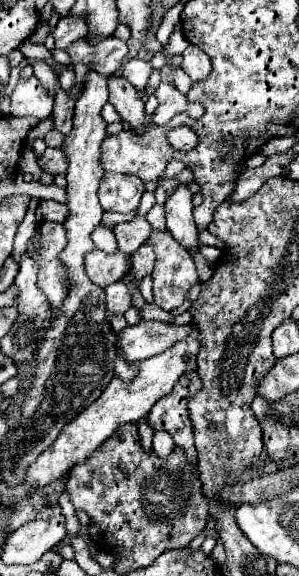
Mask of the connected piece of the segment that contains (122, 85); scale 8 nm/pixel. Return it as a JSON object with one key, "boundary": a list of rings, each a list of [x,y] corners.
{"boundary":[[[111,75],[109,83],[109,101],[117,109],[123,121],[135,131],[145,129],[145,101],[139,97],[137,89],[123,77]]]}

